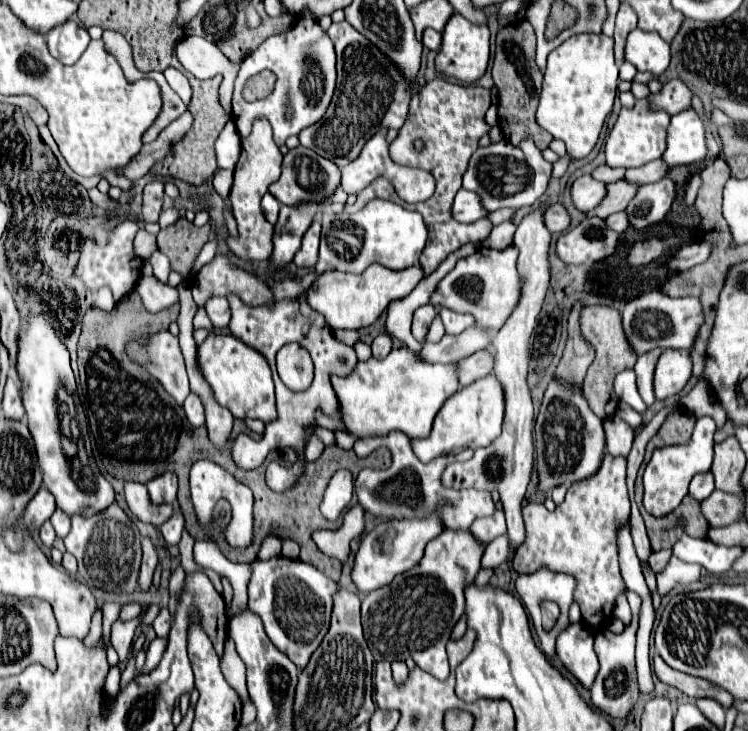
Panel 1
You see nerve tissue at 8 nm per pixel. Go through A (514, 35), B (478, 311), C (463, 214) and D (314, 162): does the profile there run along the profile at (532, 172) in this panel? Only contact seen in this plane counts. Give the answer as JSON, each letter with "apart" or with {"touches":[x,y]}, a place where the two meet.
{"A":{"touches":[523,139]},"B":"apart","C":{"touches":[479,197]},"D":"apart"}

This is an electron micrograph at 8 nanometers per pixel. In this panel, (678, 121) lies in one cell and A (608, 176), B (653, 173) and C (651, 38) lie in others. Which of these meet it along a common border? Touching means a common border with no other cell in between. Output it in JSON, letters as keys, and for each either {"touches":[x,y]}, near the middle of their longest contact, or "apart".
{"A":"apart","B":{"touches":[665,162]},"C":"apart"}

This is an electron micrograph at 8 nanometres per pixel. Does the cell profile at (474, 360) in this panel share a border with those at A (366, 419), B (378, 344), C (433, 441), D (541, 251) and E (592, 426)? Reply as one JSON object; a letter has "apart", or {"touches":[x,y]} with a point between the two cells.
{"A":{"touches":[458,374]},"B":"apart","C":{"touches":[476,380]},"D":{"touches":[494,359]},"E":"apart"}

